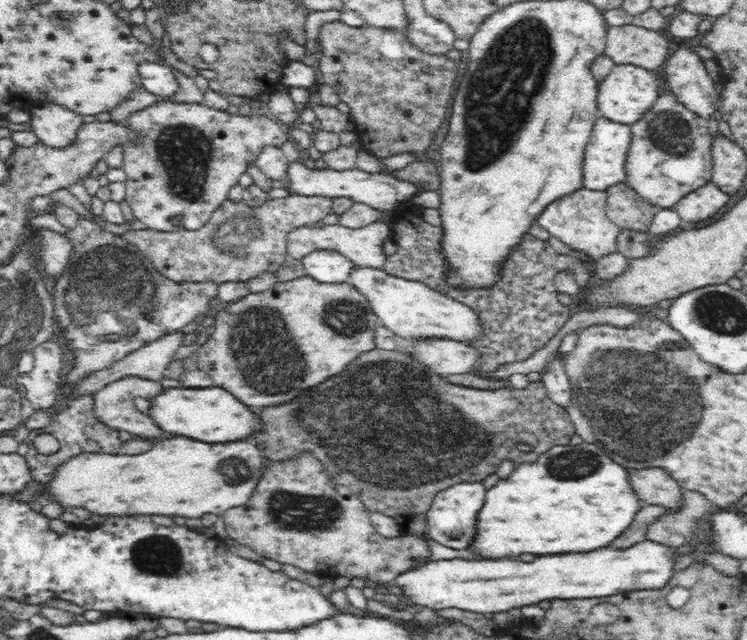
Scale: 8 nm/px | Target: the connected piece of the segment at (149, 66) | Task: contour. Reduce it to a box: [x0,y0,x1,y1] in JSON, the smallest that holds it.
[137,62,179,99]

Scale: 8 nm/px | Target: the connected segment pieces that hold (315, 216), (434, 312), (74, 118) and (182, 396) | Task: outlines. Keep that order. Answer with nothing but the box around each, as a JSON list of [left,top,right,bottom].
[[117,195,332,282],[348,267,479,341],[30,102,82,147],[148,388,258,442]]

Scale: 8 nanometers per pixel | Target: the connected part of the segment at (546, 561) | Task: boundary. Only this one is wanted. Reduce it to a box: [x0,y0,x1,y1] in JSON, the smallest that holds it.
[391,541,676,615]

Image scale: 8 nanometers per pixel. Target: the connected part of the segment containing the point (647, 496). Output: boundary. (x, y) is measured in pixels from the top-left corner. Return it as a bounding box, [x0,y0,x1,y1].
[627,469,683,509]

